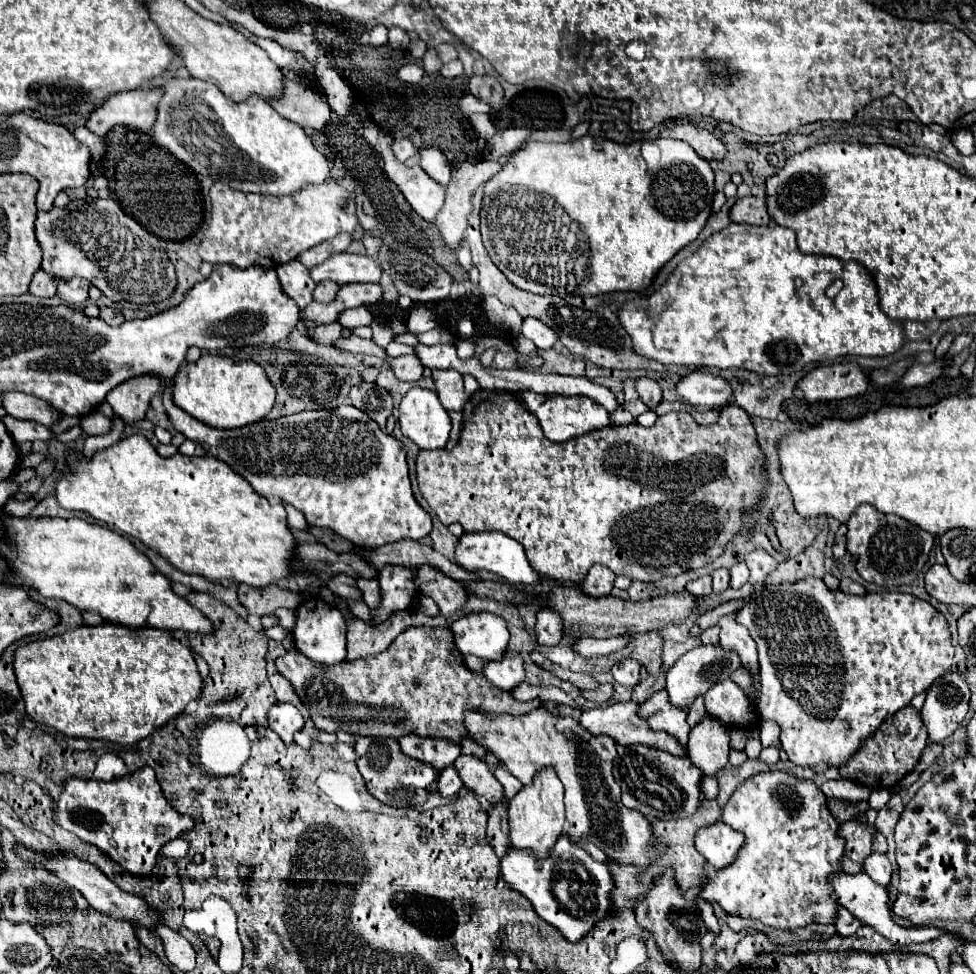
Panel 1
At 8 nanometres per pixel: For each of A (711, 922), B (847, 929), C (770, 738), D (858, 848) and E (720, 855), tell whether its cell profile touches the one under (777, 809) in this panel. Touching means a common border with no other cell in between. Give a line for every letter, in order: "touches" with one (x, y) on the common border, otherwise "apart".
A: touches (703, 899)
B: touches (836, 914)
C: apart
D: touches (844, 846)
E: touches (739, 847)

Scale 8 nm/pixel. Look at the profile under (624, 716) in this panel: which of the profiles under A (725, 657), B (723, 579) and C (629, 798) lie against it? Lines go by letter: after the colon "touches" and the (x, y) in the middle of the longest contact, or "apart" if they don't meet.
A: apart
B: apart
C: touches (653, 747)

